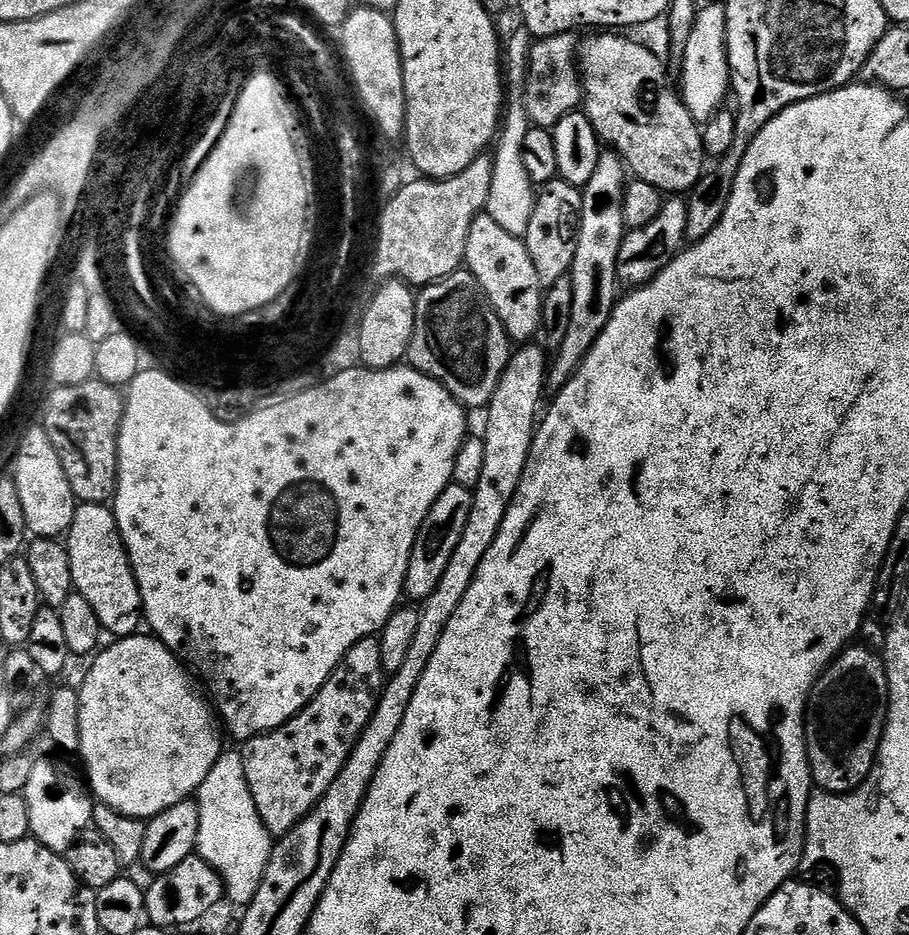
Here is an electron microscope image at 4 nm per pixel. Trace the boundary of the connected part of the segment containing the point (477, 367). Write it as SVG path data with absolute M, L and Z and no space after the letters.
M459 270L434 284L421 287L416 297L416 325L414 338L408 347L407 363L417 368L422 374L434 378L456 400L464 405L465 409L487 409L489 402L498 390L498 382L508 365L510 355L510 337L502 326L496 312L488 304L482 286L467 270Z

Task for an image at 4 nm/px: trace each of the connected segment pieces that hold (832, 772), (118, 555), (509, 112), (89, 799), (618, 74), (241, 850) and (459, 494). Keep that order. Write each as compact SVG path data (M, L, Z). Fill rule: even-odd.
M849 646L825 668L824 672L816 679L816 685L812 687L812 695L808 698L808 706L804 718L804 737L808 743L808 765L812 771L812 778L817 789L843 794L855 792L866 782L870 770L876 765L876 755L880 752L880 739L884 733L884 723L888 717L888 675L884 669L884 662L879 651L863 646Z
M80 504L66 534L72 587L94 606L98 622L109 637L137 635L142 628L140 591L132 563L118 530L115 511L108 504Z
M517 26L509 34L508 40L506 36L506 51L503 53L502 60L506 65L506 94L510 101L506 106L506 119L502 124L502 135L495 145L497 148L496 152L494 151L493 182L490 185L487 204L490 215L498 220L503 228L508 228L510 234L521 238L530 226L530 218L534 214L538 195L530 174L526 174L522 166L522 142L530 127L528 109L524 107L524 85L528 83L528 56L532 52L533 43L534 37L523 26Z
M37 759L22 793L30 813L31 839L38 841L42 847L49 848L51 852L66 854L92 824L94 797L85 781L77 776L56 760Z
M604 30L599 34L592 34L588 41L581 43L578 48L578 67L582 77L582 111L588 116L588 120L594 126L597 136L609 149L615 150L619 156L624 159L624 163L631 175L638 180L650 182L650 186L654 186L659 192L665 194L687 194L691 192L693 186L698 183L701 176L706 171L706 153L704 150L704 138L702 135L701 125L690 114L690 110L686 110L681 93L674 87L674 80L668 77L668 68L647 48L644 44L639 44L636 40L627 40L627 35L617 34L612 30Z
M221 751L218 762L214 762L214 770L210 770L210 774L206 774L206 782L202 782L194 799L200 808L196 852L222 878L227 903L246 906L252 901L254 894L258 894L258 886L262 886L266 866L272 857L274 837L266 830L266 826L258 814L256 803L250 794L250 786L246 782L246 766L242 766L239 751Z
M451 483L446 490L442 490L442 494L434 502L430 514L426 514L426 518L418 530L414 550L410 554L410 566L406 570L404 596L412 599L409 601L423 602L442 582L442 576L446 574L446 566L450 563L454 549L458 547L458 541L462 538L462 530L466 530L466 518L470 518L472 494L473 489Z

